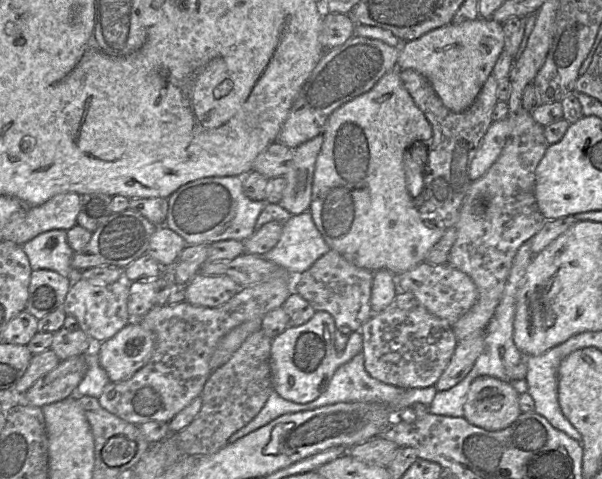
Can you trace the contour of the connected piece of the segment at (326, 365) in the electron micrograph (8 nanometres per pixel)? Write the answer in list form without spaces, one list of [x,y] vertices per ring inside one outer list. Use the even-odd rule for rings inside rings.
[[[317,311],[307,323],[288,327],[274,338],[271,346],[274,391],[285,400],[298,404],[317,399],[328,386],[336,370],[363,350],[361,331],[351,334],[342,352],[335,348],[335,333],[334,318],[325,311]]]

